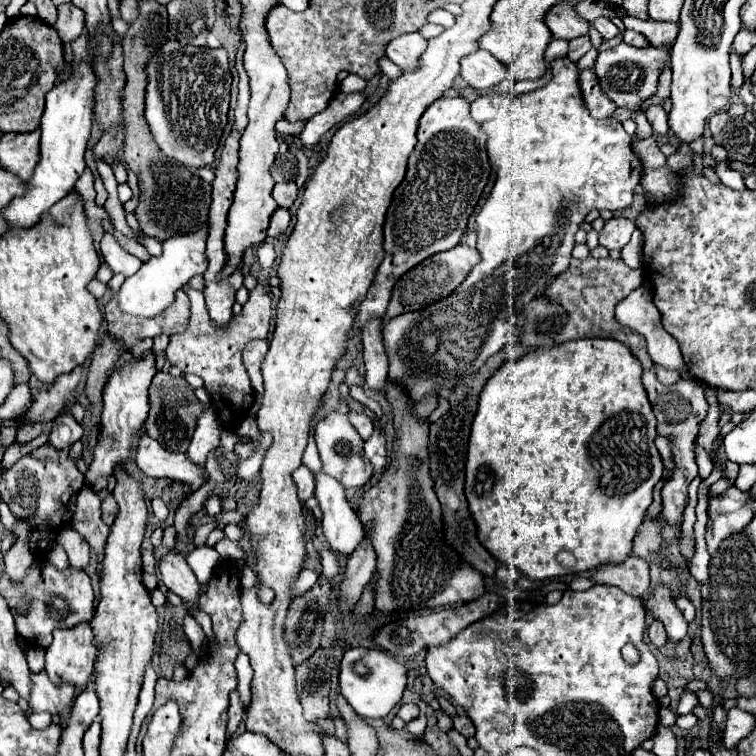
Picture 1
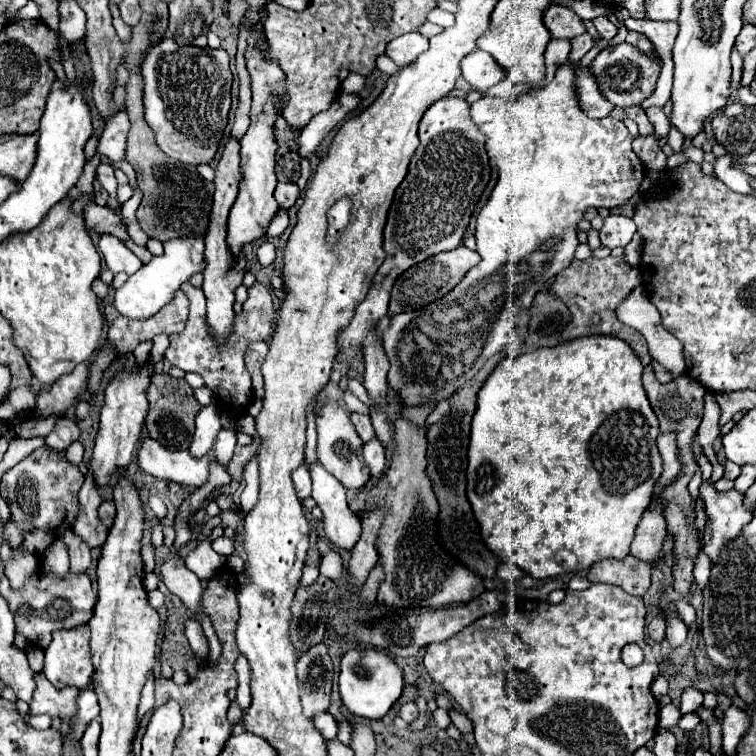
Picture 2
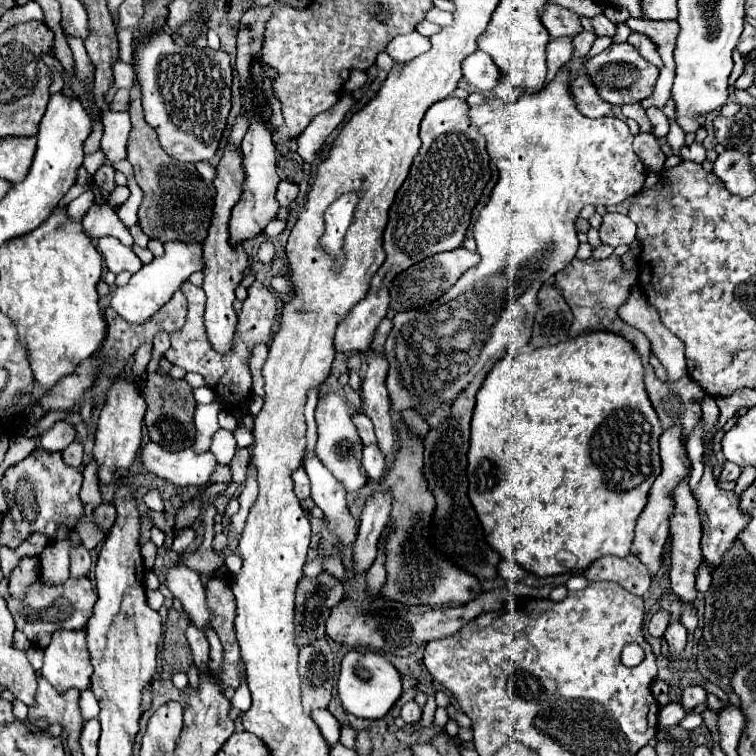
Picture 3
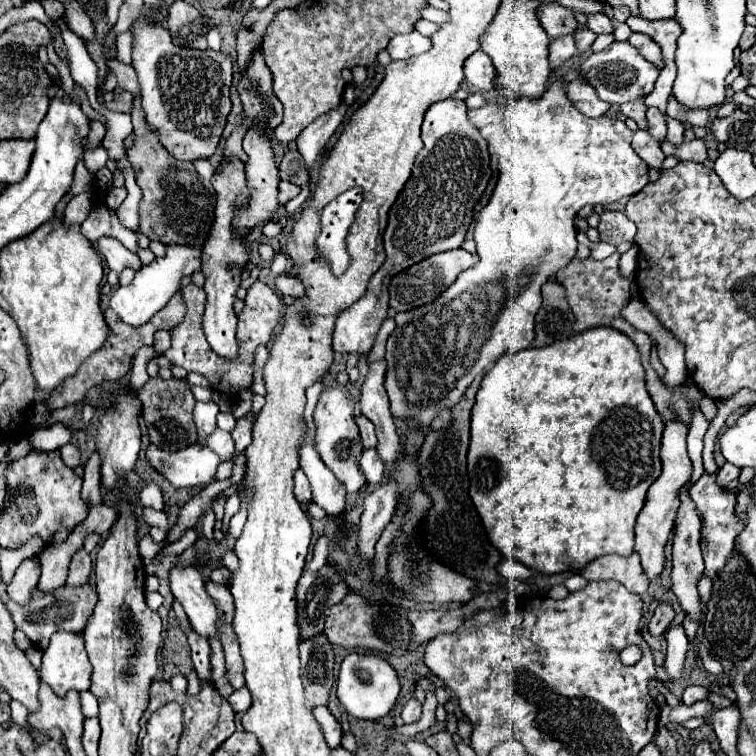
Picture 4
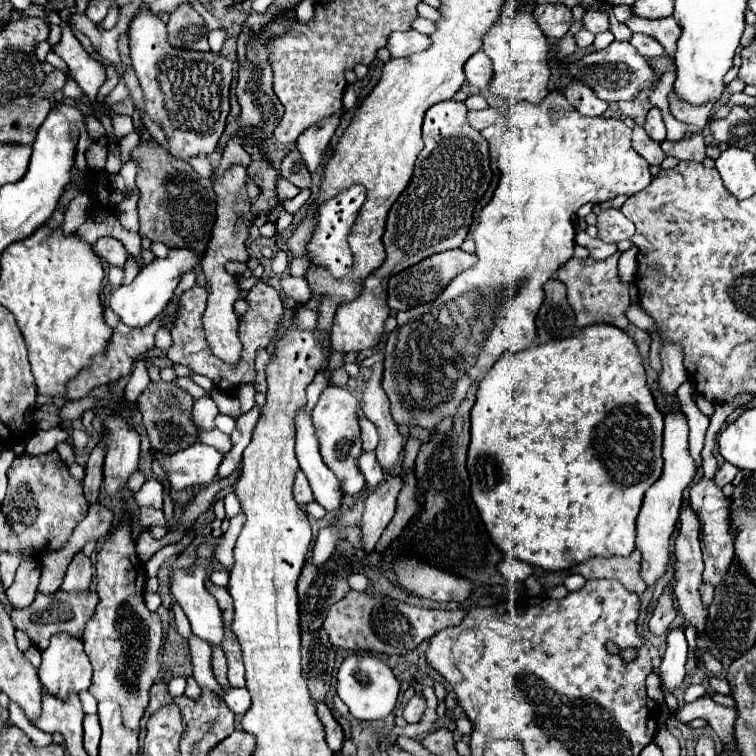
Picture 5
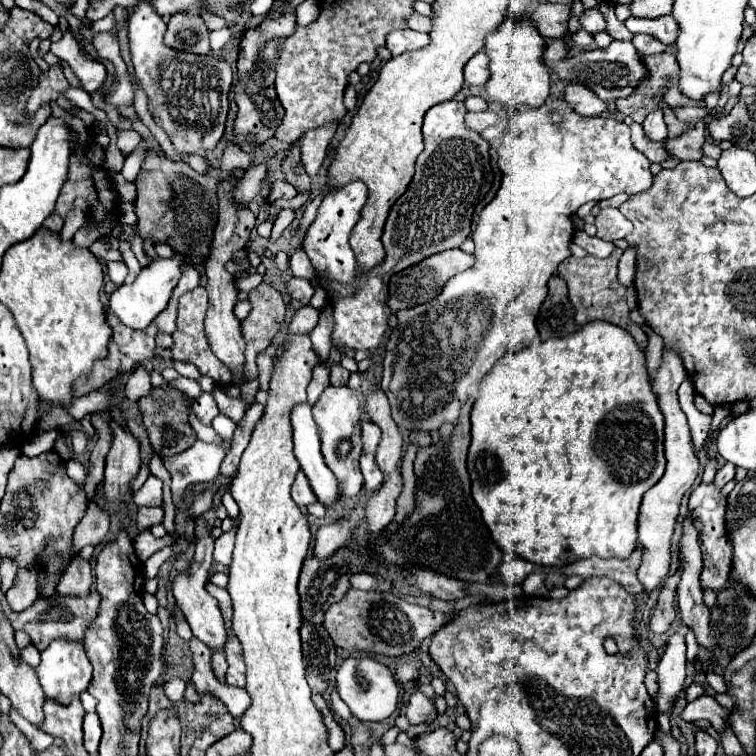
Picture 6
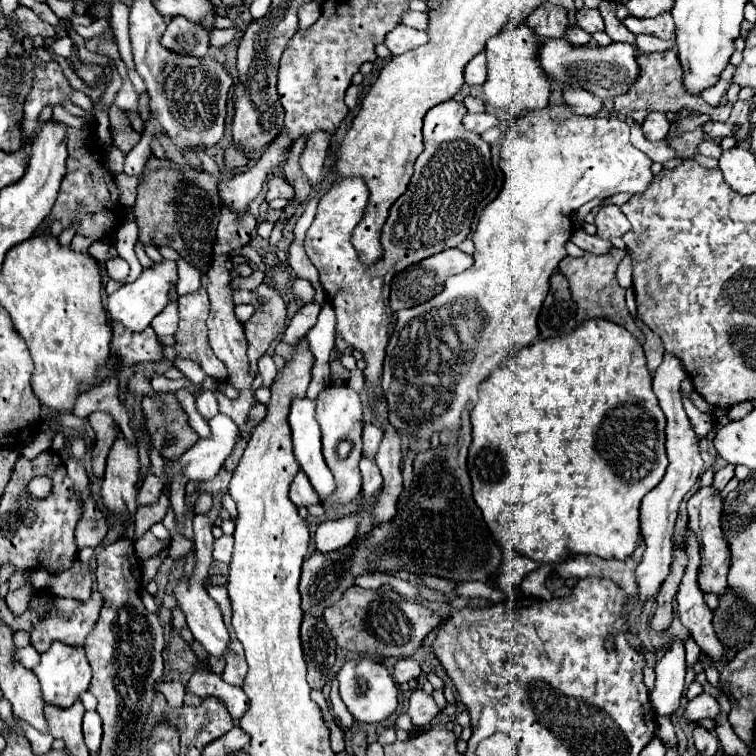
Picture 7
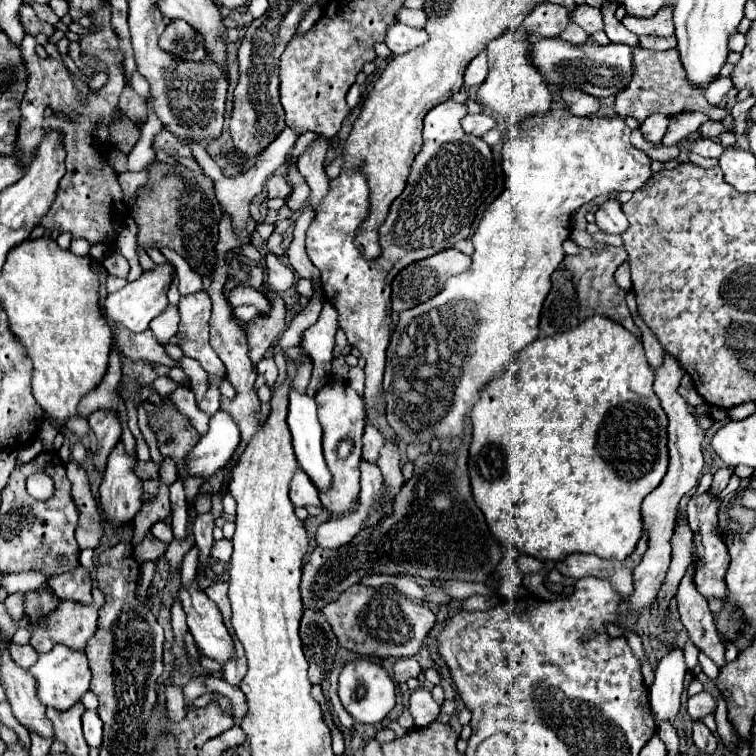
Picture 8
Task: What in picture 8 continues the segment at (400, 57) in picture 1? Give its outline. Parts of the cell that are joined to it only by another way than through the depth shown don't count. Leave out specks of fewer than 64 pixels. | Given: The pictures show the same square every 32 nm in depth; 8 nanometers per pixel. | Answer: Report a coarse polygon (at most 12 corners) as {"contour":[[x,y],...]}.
{"contour":[[394,24],[386,46],[394,56],[428,42],[426,30]]}

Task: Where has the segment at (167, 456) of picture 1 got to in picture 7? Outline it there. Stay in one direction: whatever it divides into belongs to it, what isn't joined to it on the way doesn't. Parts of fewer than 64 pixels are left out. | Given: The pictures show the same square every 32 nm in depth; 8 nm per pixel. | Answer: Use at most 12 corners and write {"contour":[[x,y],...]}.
{"contour":[[218,414],[212,438],[166,460],[176,520],[188,482],[212,480],[236,444],[238,426]]}

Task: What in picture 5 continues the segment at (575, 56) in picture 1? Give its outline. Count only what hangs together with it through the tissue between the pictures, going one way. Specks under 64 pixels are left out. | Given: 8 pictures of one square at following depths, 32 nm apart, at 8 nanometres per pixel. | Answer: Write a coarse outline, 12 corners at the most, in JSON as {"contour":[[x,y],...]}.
{"contour":[[584,30],[576,32],[580,50],[588,50],[594,42],[594,34]]}

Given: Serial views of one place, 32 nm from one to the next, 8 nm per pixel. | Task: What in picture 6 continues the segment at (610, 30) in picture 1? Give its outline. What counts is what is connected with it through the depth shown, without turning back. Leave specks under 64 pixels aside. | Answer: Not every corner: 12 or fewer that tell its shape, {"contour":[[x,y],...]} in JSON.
{"contour":[[598,8],[584,10],[582,28],[590,34],[606,30]]}

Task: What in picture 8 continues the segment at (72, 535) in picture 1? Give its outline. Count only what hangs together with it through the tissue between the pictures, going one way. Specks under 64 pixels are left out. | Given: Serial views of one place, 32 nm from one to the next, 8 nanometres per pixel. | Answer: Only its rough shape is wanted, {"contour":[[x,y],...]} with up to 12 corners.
{"contour":[[80,564],[42,580],[58,598],[92,602],[92,578]]}

